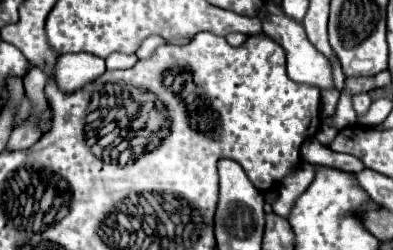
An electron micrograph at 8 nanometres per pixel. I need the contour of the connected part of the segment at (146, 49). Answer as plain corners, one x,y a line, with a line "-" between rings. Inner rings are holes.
150,36
150,38
146,38
146,40
142,42
142,46
138,48
136,56
138,56
138,58
150,58
150,56
156,52
156,48
162,46
162,44
166,44
164,38
160,38
160,36

